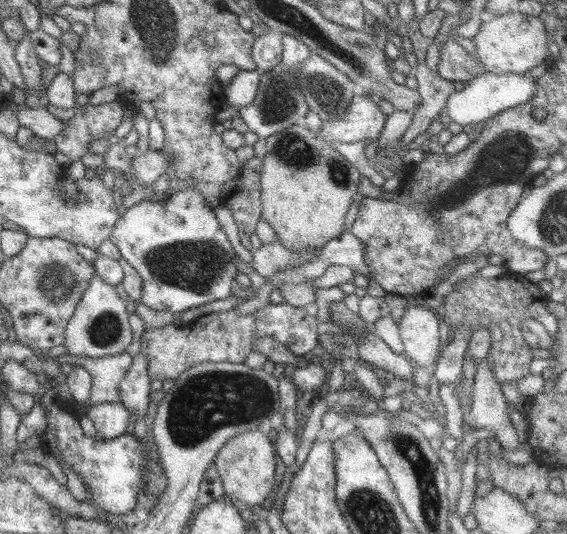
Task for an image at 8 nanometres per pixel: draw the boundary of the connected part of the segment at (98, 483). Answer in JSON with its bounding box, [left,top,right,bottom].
[43,404,146,514]

